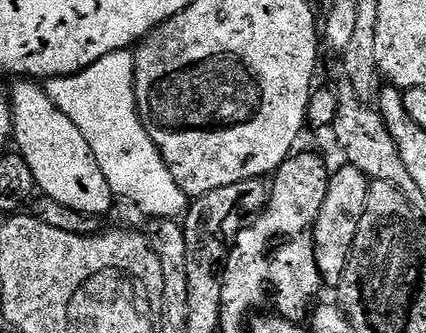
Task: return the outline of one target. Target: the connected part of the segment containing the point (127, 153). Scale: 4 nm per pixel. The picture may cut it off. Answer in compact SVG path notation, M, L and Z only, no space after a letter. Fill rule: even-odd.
M119 49L118 51L114 51L110 55L98 59L91 67L84 69L80 73L71 73L68 77L49 77L46 81L46 88L48 90L48 97L60 108L62 115L66 115L70 119L70 123L74 123L74 127L78 127L78 131L82 131L82 135L86 138L86 143L90 143L90 151L94 151L94 159L98 159L98 167L102 167L102 175L106 175L106 183L110 183L113 194L119 200L121 197L122 200L129 201L132 205L137 205L145 213L145 218L148 219L153 217L174 217L180 219L187 214L190 208L190 198L184 194L182 187L178 187L174 175L170 173L170 167L166 167L166 163L162 159L159 147L154 143L154 139L150 139L150 135L140 118L138 103L136 102L136 59L129 50Z

